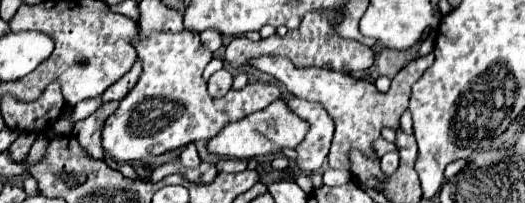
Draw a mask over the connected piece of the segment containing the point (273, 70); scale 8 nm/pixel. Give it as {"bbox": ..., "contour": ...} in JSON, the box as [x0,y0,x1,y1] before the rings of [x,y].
{"bbox":[251,54,433,172],"contour":[[[433,54],[419,56],[419,58],[411,60],[405,68],[401,68],[399,74],[391,82],[389,92],[385,92],[385,94],[379,92],[375,88],[375,84],[369,80],[353,78],[349,74],[333,72],[333,70],[325,70],[325,68],[293,68],[293,64],[287,58],[279,58],[279,56],[263,56],[257,60],[251,60],[251,64],[257,70],[275,76],[297,98],[317,102],[327,110],[327,114],[335,122],[335,134],[333,134],[331,152],[329,152],[329,168],[351,172],[351,160],[349,160],[351,150],[359,150],[367,158],[377,160],[373,142],[377,138],[381,138],[381,128],[399,128],[401,116],[407,110],[409,90],[421,78],[421,74],[433,64]]]}

